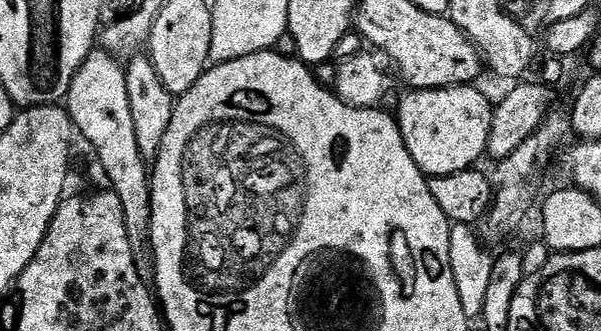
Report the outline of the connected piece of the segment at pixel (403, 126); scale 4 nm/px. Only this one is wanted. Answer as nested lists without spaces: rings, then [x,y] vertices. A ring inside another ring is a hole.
[[[474,85],[446,86],[440,90],[411,90],[403,98],[399,106],[397,121],[399,131],[407,145],[409,156],[418,164],[424,175],[436,178],[449,176],[453,172],[470,170],[476,165],[479,157],[487,154],[490,120],[493,102],[486,98]]]

